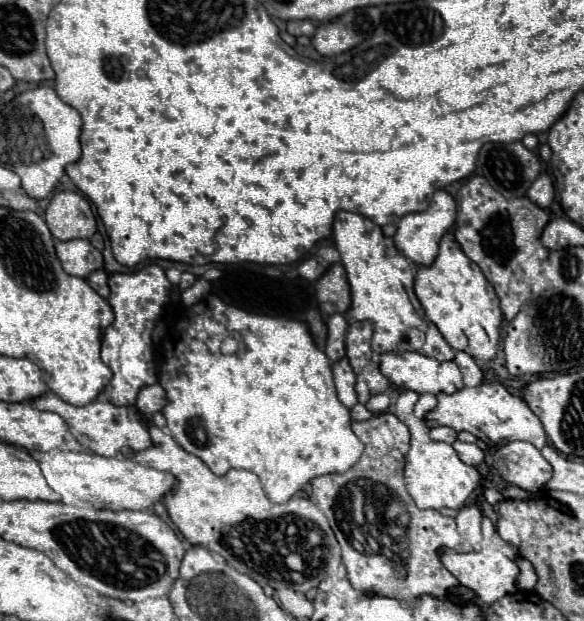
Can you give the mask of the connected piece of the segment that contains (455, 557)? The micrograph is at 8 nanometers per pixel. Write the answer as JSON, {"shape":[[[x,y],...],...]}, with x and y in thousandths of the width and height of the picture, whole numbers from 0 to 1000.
{"shape":[[[839,878],[839,881],[832,881],[829,887],[818,887],[818,890],[812,890],[812,887],[808,890],[781,890],[781,887],[771,887],[771,884],[757,884],[753,897],[757,897],[760,913],[788,936],[788,942],[808,948],[815,955],[815,961],[832,974],[842,974],[846,968],[860,965],[863,958],[887,952],[884,932],[890,926],[890,916],[887,916],[884,903],[870,900],[846,878]]]}

